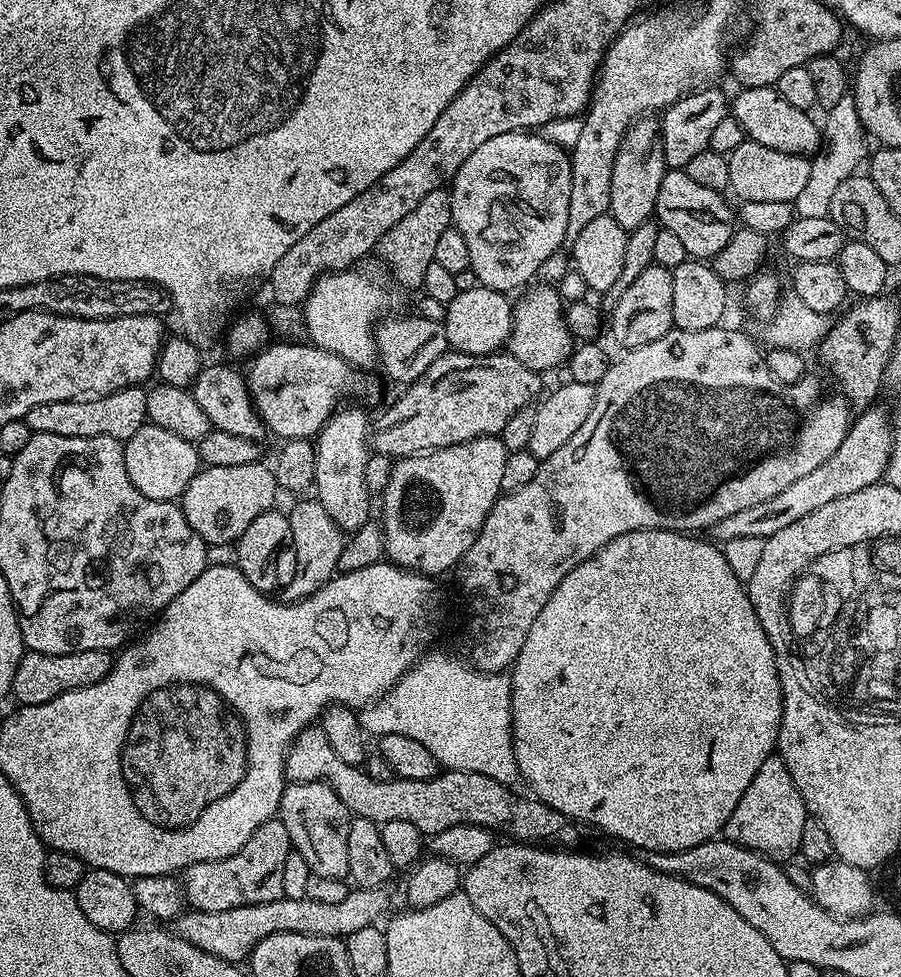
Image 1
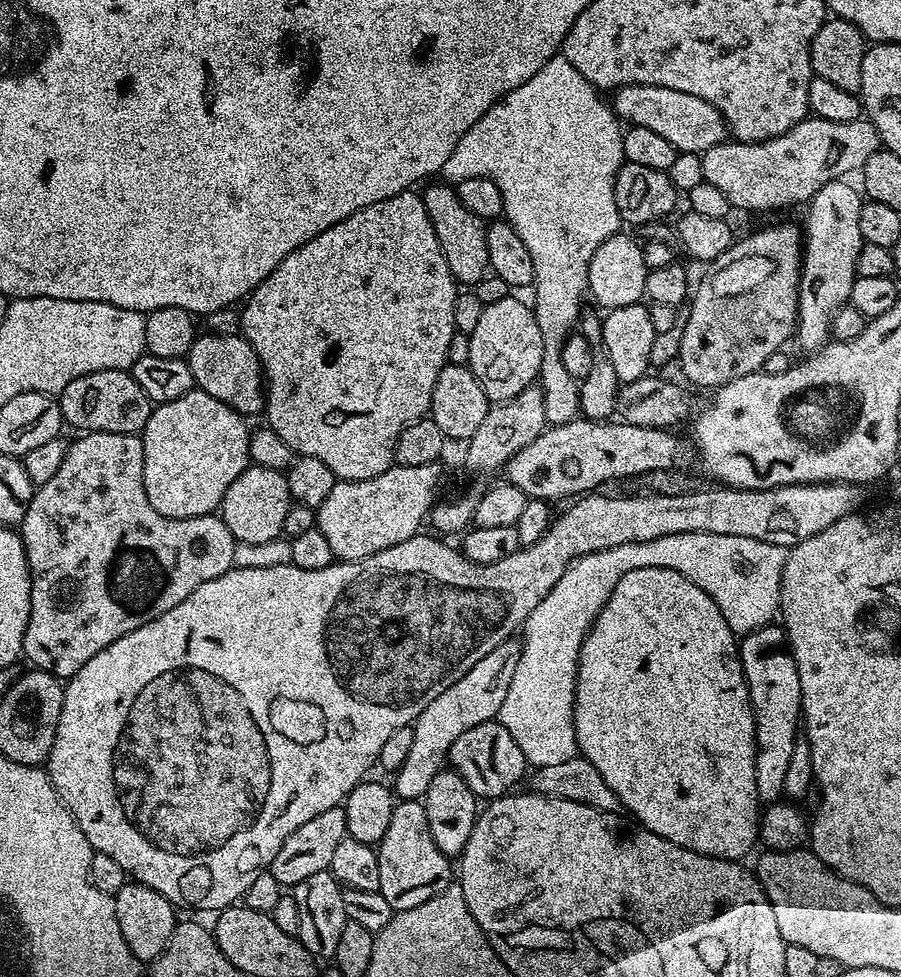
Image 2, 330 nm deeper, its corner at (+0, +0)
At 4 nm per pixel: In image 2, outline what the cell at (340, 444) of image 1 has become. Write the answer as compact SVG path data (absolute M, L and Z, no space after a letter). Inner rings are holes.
M419 191L399 192L394 194L394 198L374 202L374 206L366 206L350 214L342 222L330 226L330 230L322 230L318 238L310 238L310 242L290 253L252 291L252 295L243 301L239 309L240 331L248 345L256 351L260 365L264 367L267 427L272 428L274 434L278 434L278 438L282 438L282 442L286 442L286 446L290 446L297 457L318 458L318 462L330 466L337 481L374 478L393 467L398 434L402 434L406 424L425 419L432 407L434 382L438 382L438 374L448 363L447 346L451 336L456 333L454 302L457 295L458 285L452 279L450 268L446 266L442 246L438 246L438 234L434 234L430 214L426 214L424 198Z

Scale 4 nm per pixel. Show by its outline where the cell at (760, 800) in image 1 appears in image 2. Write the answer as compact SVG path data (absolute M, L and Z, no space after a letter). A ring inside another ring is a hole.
M775 623L767 624L743 637L739 646L744 681L756 723L754 782L761 801L776 802L784 796L786 769L802 724L798 670L792 653L786 647L784 629Z

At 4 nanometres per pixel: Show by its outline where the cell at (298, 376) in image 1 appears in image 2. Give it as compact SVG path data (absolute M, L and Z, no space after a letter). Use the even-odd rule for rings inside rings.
M211 334L197 335L196 340L190 346L187 357L188 365L192 371L192 379L199 391L210 394L210 398L218 398L226 406L230 406L235 412L239 412L245 418L252 418L255 412L263 413L266 408L266 381L264 367L260 365L260 359L254 349L248 345L243 335L238 336L213 336Z

